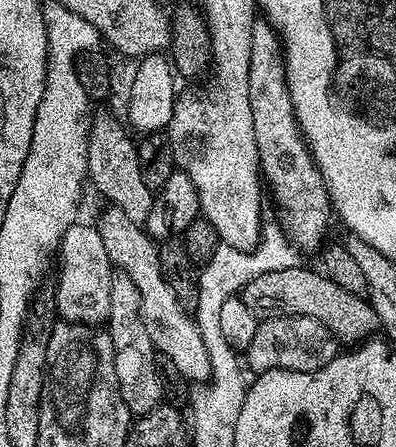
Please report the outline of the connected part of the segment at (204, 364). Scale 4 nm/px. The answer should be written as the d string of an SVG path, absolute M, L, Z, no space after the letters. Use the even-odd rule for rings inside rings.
M108 207L108 210L101 215L100 221L98 220L98 228L102 235L102 243L106 243L106 255L111 259L113 266L115 266L119 272L125 273L130 279L130 283L134 283L134 287L138 289L138 295L140 296L140 318L146 323L146 331L150 334L150 343L156 349L157 354L159 354L161 358L168 357L169 363L172 364L186 380L203 382L209 374L208 368L210 367L210 355L206 351L206 343L202 343L202 335L200 334L200 328L196 326L195 316L193 316L191 312L184 313L185 306L182 304L179 296L174 292L174 290L172 290L170 283L164 280L164 272L160 266L160 250L157 242L153 240L153 238L149 237L147 232L144 232L137 222L132 221L125 213L115 207Z

